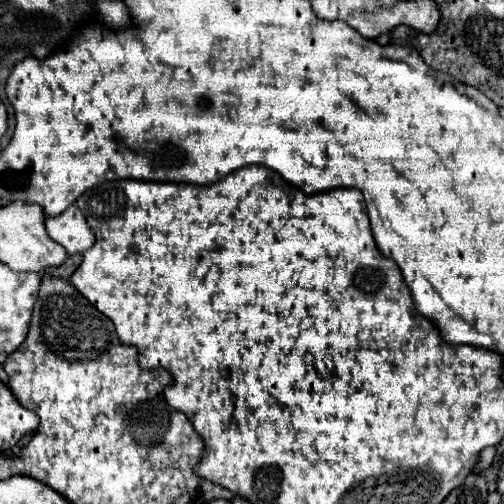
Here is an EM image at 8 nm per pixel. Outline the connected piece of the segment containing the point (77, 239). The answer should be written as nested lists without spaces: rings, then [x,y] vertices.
[[[75,204],[67,208],[67,212],[47,218],[45,226],[47,226],[47,234],[55,242],[59,242],[71,256],[83,254],[95,242],[95,234],[91,232],[89,224],[85,222],[85,216],[79,212]]]

